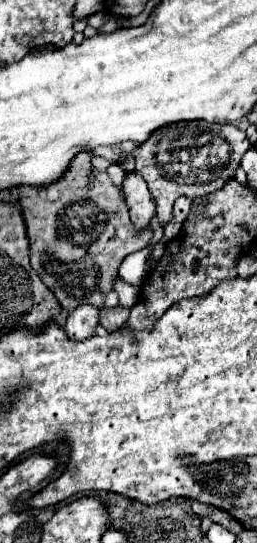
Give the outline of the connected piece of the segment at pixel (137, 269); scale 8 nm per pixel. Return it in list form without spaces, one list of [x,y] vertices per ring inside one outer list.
[[[141,249],[141,251],[129,255],[119,267],[119,277],[137,287],[141,283],[141,279],[143,279],[143,273],[145,273],[145,267],[147,267],[147,259],[149,259],[149,251],[147,249]]]

